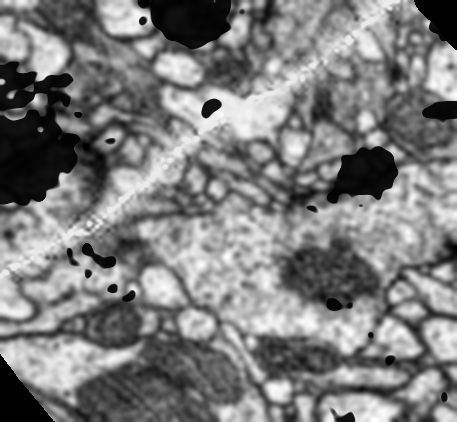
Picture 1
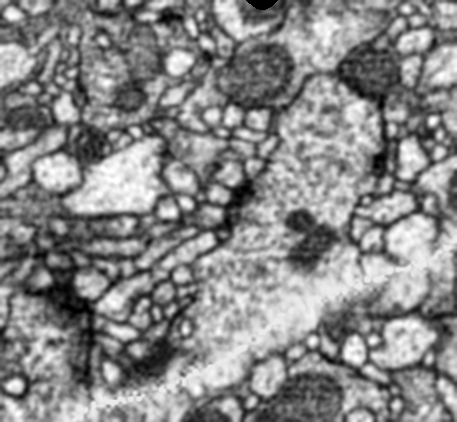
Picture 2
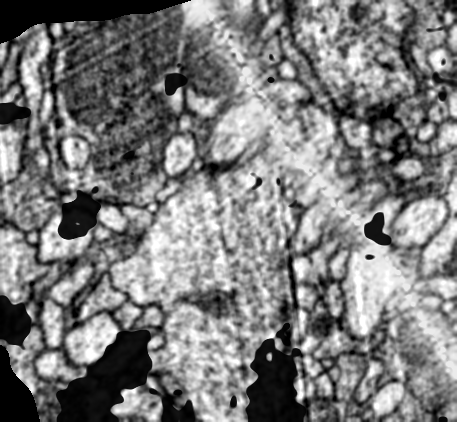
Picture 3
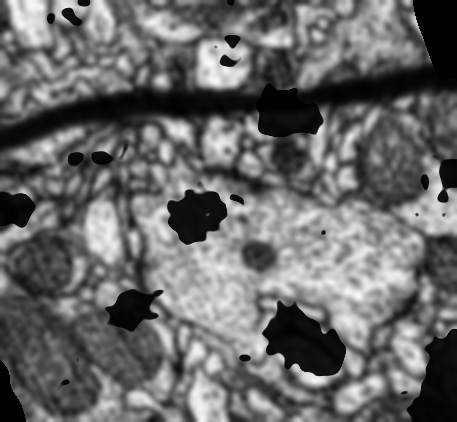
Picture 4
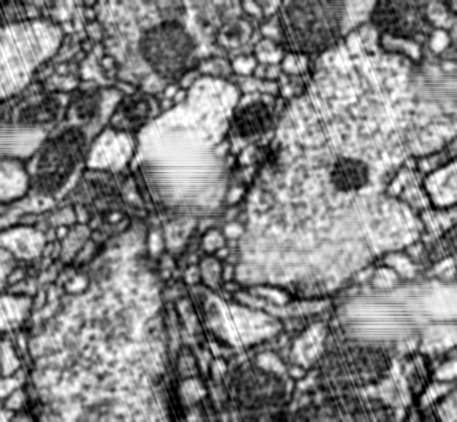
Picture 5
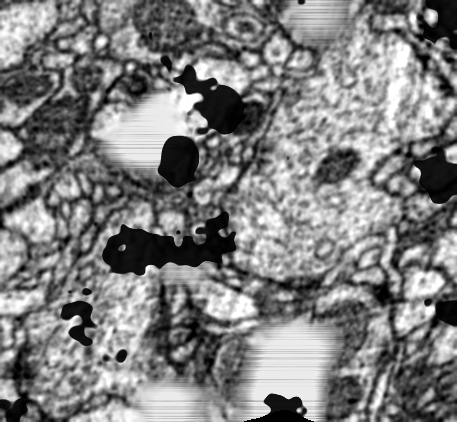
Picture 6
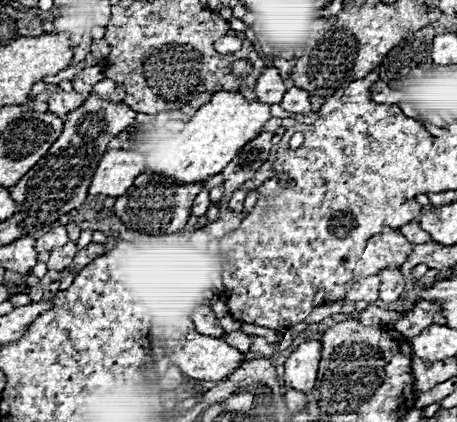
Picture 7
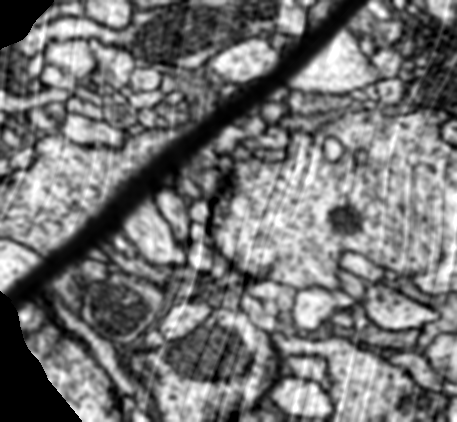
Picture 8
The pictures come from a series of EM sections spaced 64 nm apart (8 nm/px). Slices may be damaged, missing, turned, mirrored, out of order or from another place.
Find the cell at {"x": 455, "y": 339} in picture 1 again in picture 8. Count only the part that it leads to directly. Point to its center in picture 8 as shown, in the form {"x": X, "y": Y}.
{"x": 389, "y": 309}

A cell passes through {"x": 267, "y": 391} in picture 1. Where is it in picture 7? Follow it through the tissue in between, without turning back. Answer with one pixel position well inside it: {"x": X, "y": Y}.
{"x": 392, "y": 283}

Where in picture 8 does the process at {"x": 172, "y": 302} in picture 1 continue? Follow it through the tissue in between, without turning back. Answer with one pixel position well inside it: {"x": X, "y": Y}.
{"x": 144, "y": 226}

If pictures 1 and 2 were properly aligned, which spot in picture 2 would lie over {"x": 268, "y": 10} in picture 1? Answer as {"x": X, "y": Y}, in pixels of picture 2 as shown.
{"x": 79, "y": 87}

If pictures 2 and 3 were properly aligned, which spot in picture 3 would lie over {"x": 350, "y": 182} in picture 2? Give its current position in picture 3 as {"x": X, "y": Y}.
{"x": 190, "y": 355}

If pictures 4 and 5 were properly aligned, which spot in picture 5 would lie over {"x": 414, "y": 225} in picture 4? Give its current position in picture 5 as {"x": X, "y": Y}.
{"x": 358, "y": 24}

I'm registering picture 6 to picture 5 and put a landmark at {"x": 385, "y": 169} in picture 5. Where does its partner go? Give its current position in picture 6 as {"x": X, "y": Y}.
{"x": 376, "y": 154}

